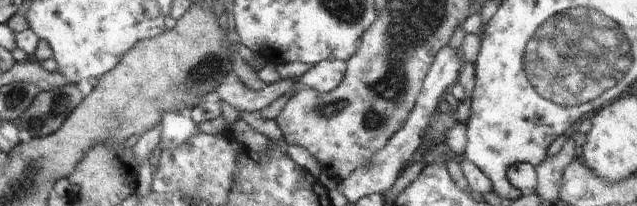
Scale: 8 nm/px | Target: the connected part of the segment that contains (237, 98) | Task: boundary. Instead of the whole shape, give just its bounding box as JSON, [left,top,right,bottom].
[215,72,297,112]

